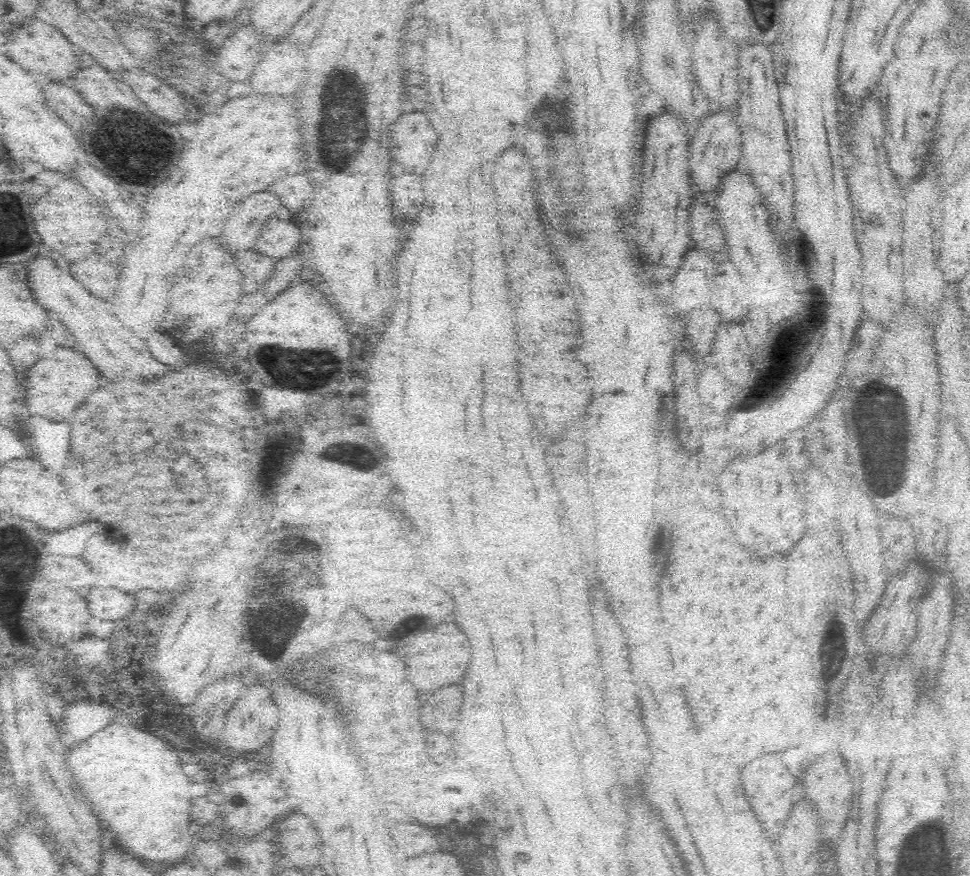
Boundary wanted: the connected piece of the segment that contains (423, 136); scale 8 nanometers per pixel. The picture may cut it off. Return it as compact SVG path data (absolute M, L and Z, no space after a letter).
M403 109L402 114L391 124L390 128L392 156L406 170L424 172L424 164L428 164L432 156L432 148L436 148L436 130L424 110Z

